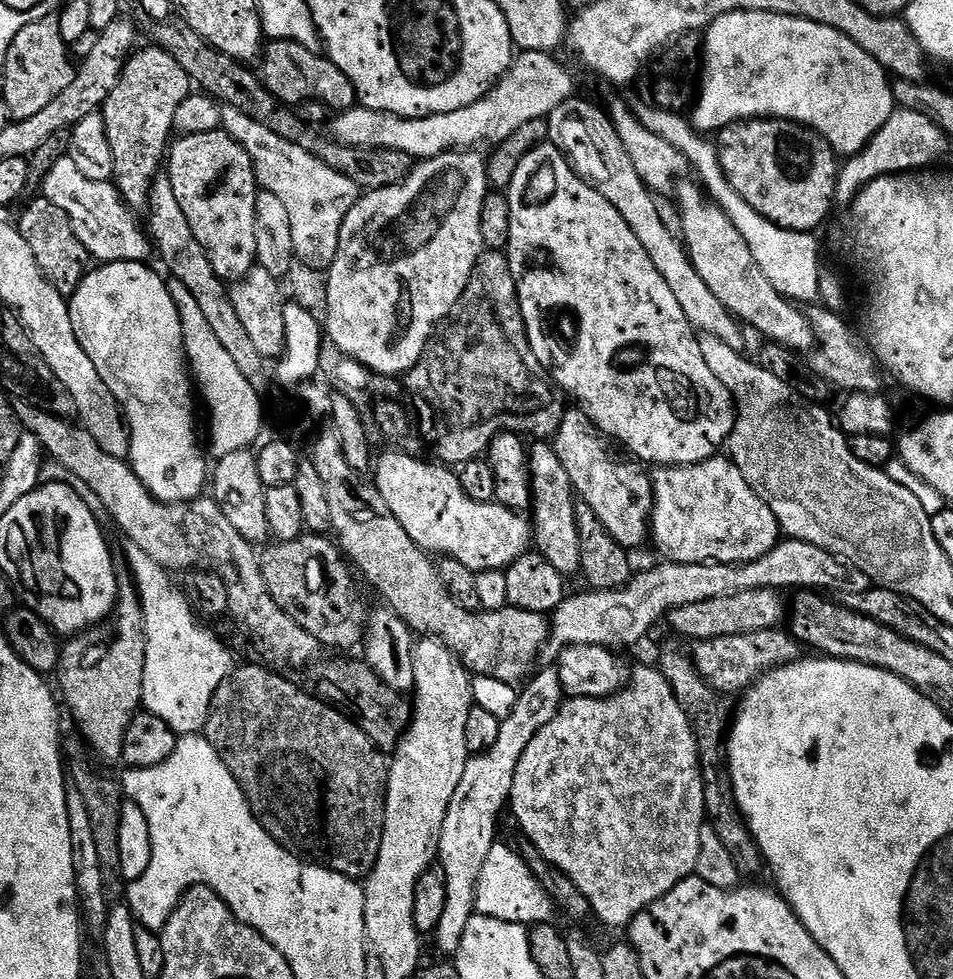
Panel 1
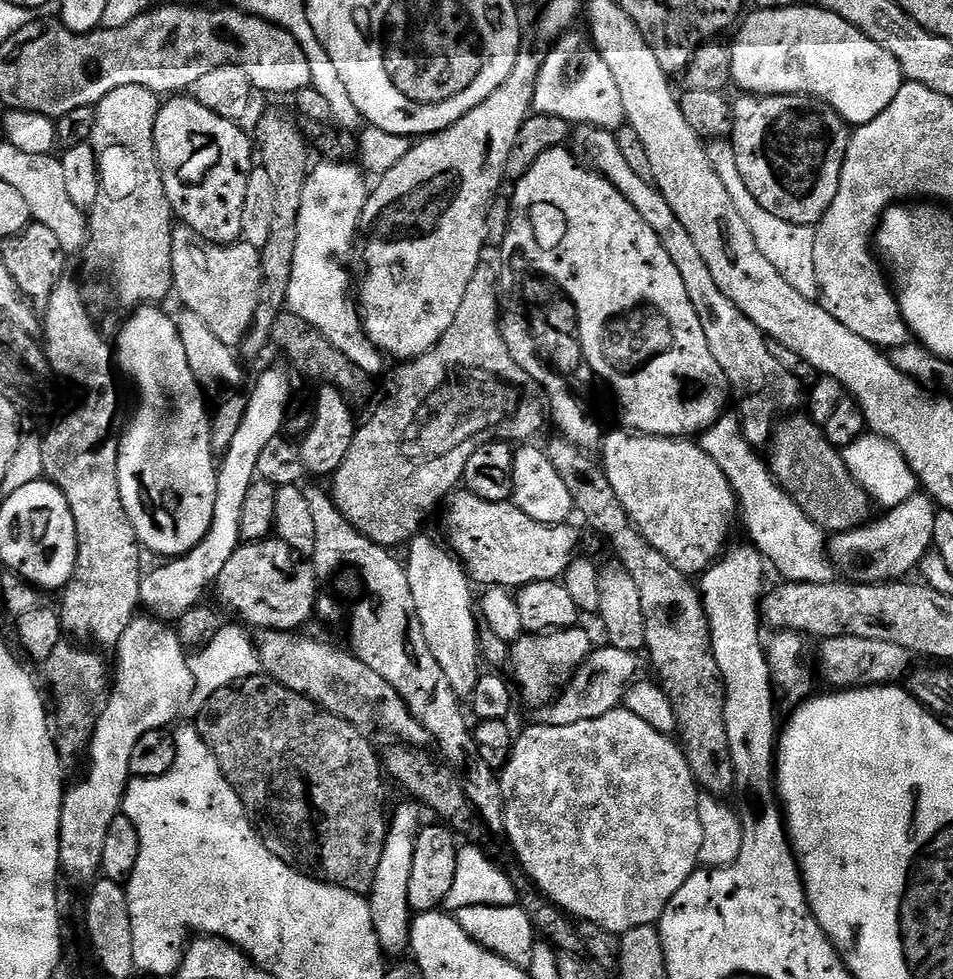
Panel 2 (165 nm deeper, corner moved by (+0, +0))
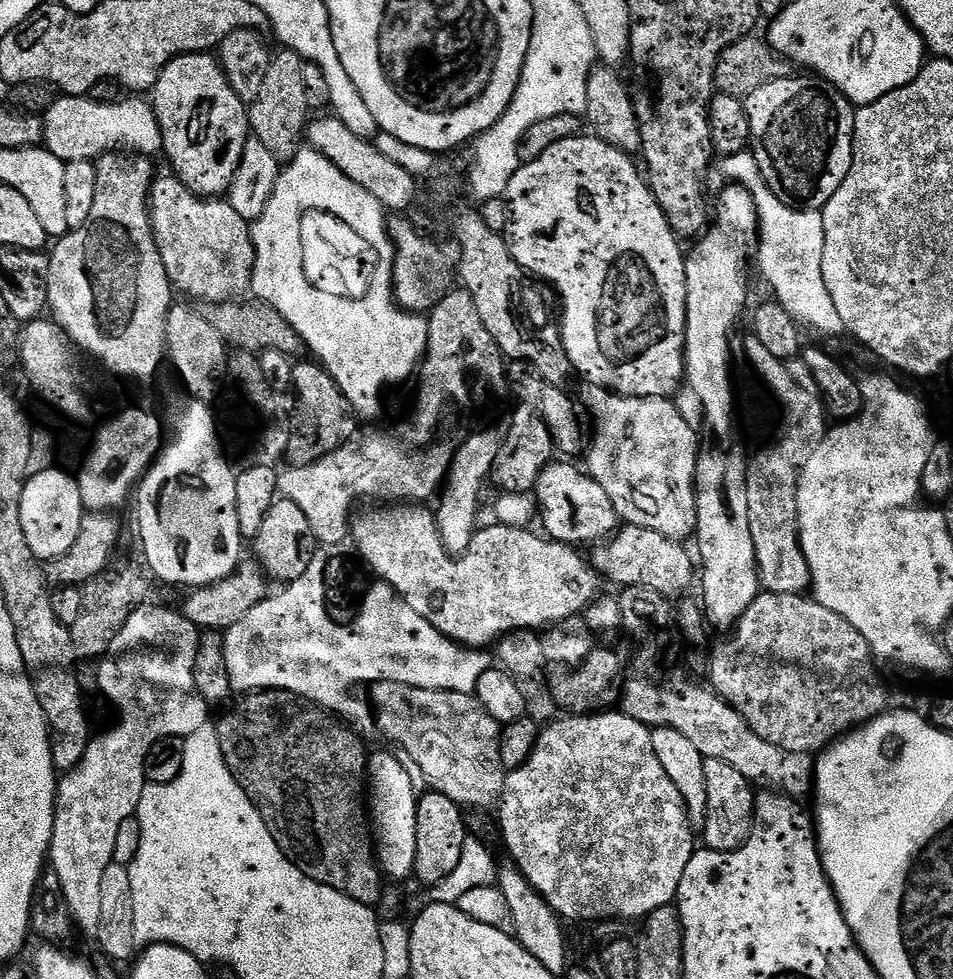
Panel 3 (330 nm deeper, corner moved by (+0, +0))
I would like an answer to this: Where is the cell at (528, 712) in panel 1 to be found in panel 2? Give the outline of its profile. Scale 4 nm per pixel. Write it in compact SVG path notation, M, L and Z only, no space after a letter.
M597 647L584 659L584 665L574 673L568 687L548 707L539 709L539 723L574 726L574 722L602 718L602 714L610 714L623 705L628 685L641 675L639 672L640 660L634 653L627 652L624 648Z

